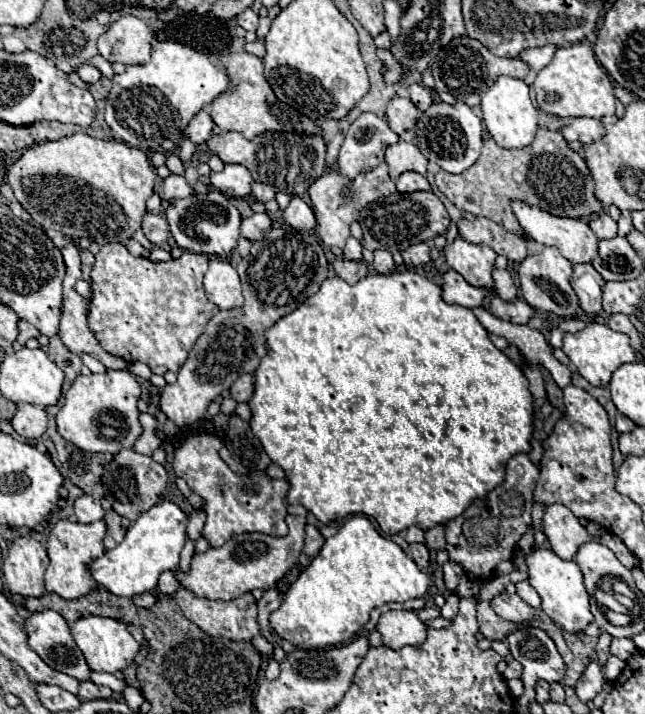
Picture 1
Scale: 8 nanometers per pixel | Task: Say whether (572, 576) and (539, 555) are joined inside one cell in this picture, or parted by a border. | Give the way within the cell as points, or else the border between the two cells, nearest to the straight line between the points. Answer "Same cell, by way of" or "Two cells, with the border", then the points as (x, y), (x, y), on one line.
Same cell, by way of (554, 563)

